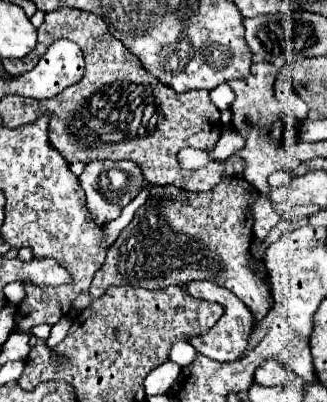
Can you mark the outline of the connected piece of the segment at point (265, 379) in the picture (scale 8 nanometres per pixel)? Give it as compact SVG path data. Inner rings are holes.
M262 361L254 371L254 383L258 385L286 385L292 383L292 373L284 363L278 361Z

